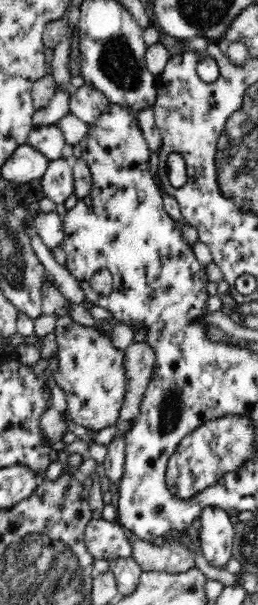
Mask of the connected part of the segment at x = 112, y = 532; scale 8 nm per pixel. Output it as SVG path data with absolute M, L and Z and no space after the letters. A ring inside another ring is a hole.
M92 519L84 530L84 545L93 559L129 558L132 553L132 542L128 531L116 519L108 522Z

